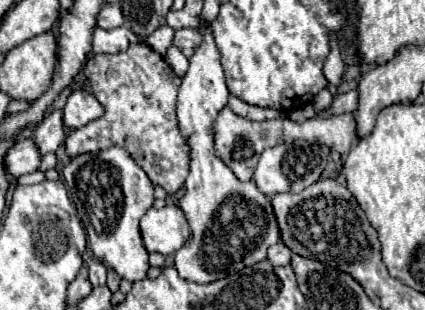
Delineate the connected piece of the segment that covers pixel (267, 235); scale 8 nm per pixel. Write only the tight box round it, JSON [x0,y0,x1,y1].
[174,24,280,284]

